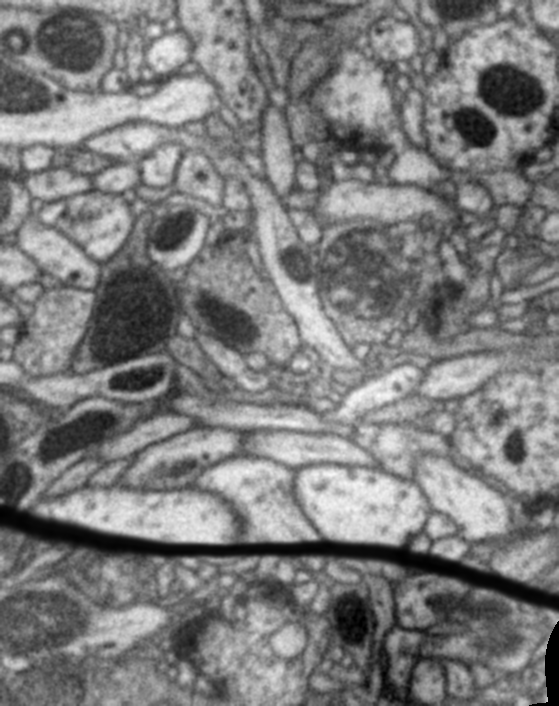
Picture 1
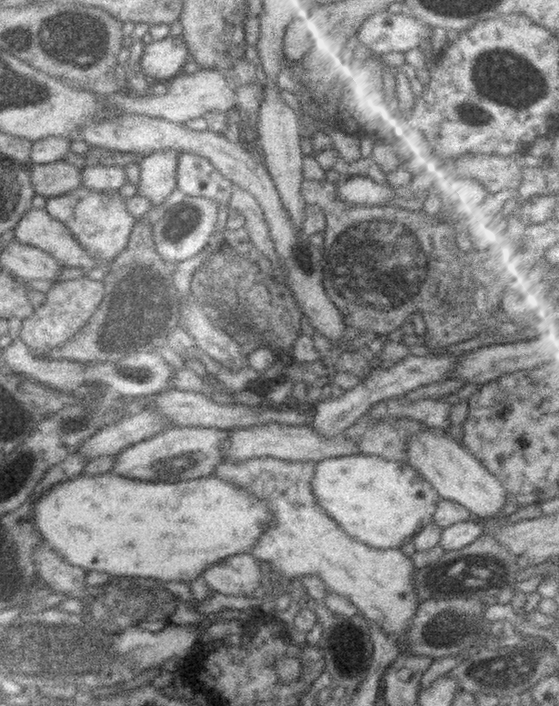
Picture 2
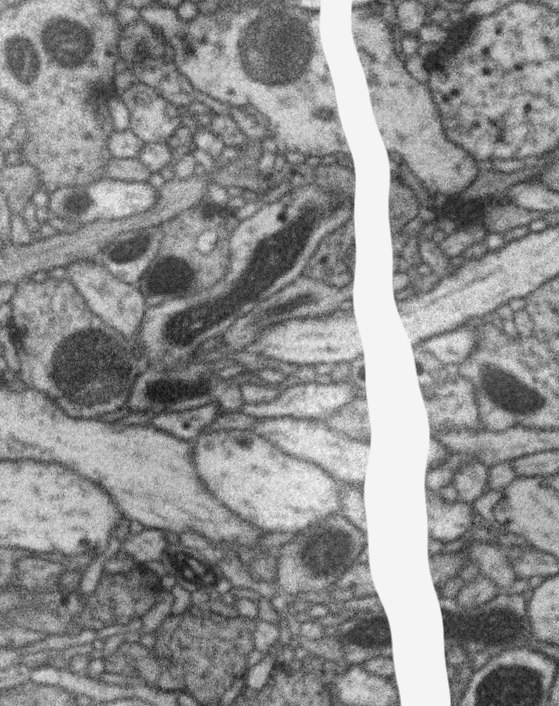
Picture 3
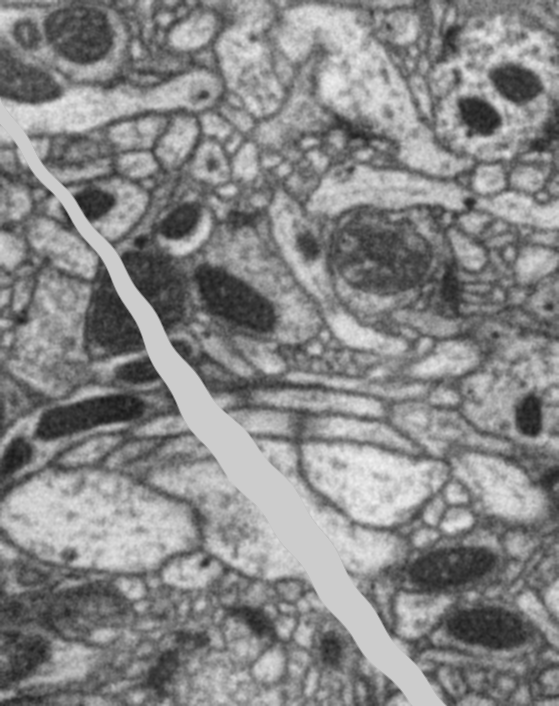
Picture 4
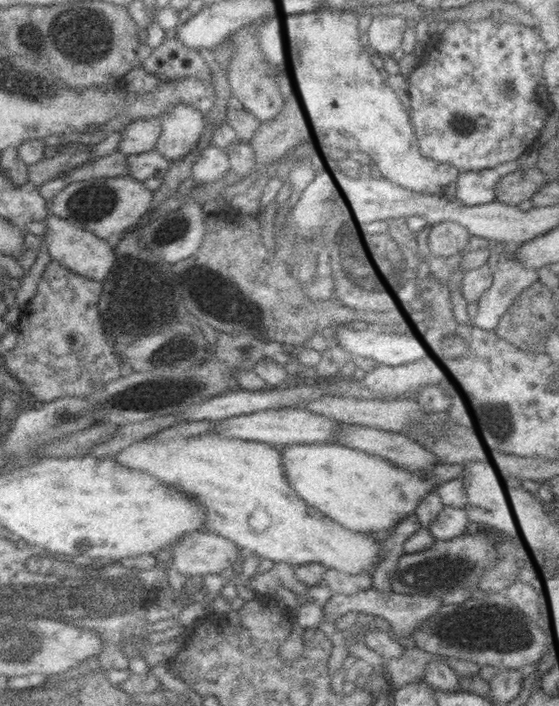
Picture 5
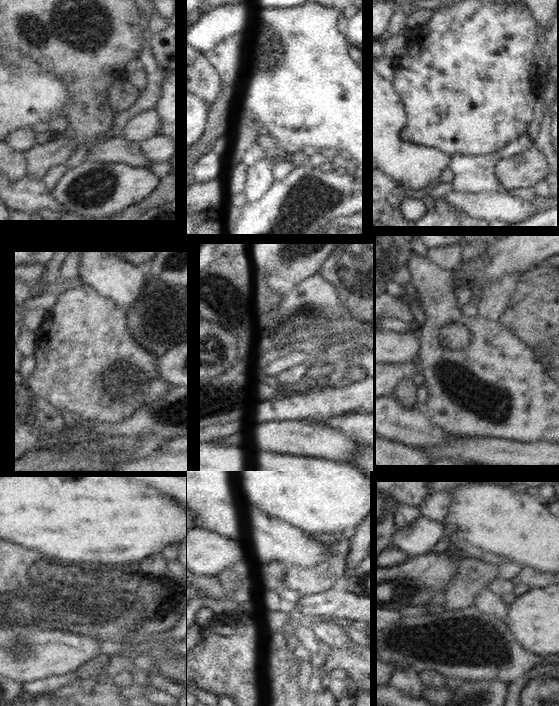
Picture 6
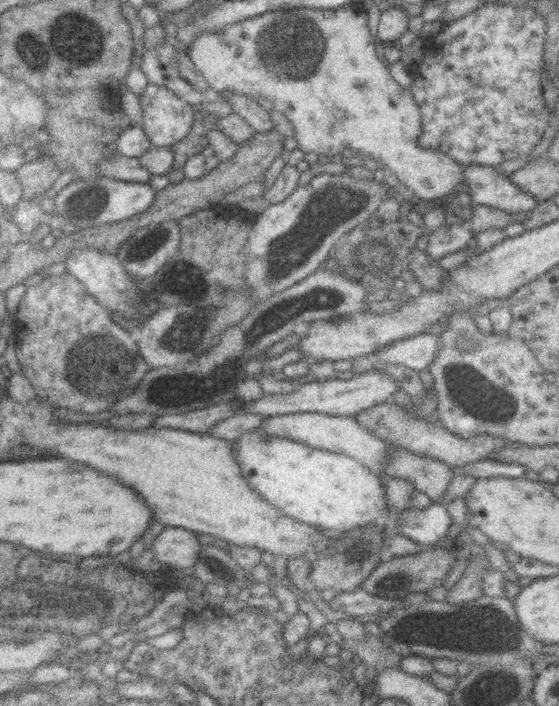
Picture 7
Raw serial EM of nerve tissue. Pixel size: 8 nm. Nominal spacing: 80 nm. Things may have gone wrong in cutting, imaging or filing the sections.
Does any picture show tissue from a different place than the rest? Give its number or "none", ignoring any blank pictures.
none

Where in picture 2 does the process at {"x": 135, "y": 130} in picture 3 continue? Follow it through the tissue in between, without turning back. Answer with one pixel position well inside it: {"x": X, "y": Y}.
{"x": 157, "y": 179}

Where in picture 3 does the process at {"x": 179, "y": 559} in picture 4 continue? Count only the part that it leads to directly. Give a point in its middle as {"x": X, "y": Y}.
{"x": 149, "y": 545}

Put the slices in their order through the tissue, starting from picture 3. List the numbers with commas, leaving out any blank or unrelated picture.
3, 7, 6, 5, 4, 1, 2

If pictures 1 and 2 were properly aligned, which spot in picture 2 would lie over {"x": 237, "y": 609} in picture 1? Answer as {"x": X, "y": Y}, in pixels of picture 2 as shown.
{"x": 237, "y": 633}

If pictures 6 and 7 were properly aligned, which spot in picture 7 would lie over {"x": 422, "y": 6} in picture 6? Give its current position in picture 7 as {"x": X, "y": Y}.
{"x": 440, "y": 16}

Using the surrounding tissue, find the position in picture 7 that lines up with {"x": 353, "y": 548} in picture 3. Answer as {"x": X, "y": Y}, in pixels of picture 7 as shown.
{"x": 383, "y": 544}

